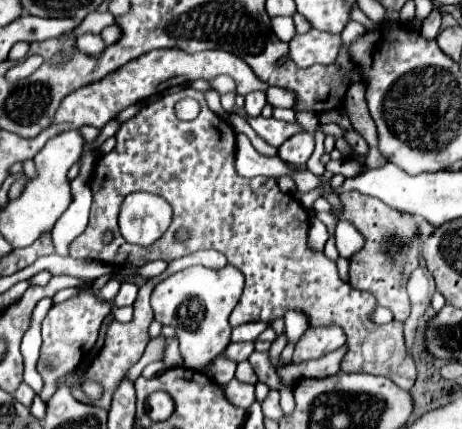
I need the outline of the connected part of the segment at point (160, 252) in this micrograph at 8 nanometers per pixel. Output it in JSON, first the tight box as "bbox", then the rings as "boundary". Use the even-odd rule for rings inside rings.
{"bbox":[69,87,417,391],"boundary":[[[185,87],[153,101],[133,119],[125,121],[115,137],[115,149],[95,161],[89,179],[93,191],[91,217],[87,229],[69,245],[69,255],[73,259],[97,259],[115,265],[133,261],[135,265],[141,265],[155,259],[173,261],[187,255],[187,251],[217,249],[245,275],[245,291],[231,315],[233,327],[251,321],[271,323],[273,319],[283,317],[287,309],[297,309],[309,317],[309,325],[317,327],[333,323],[343,327],[349,351],[341,361],[341,371],[383,375],[393,379],[393,383],[405,391],[413,387],[417,369],[405,347],[403,323],[373,323],[371,313],[377,307],[373,295],[339,281],[337,265],[323,253],[309,249],[309,213],[305,213],[303,205],[293,195],[283,193],[271,177],[245,179],[237,175],[235,131],[207,107],[201,91]],[[183,97],[193,97],[201,103],[199,117],[187,123],[179,121],[173,109]],[[133,191],[157,193],[173,207],[171,227],[149,247],[127,243],[119,233],[119,207],[125,195]],[[181,227],[191,231],[191,239],[185,243],[175,241],[175,233]],[[109,229],[115,239],[105,245],[103,235]]]}

